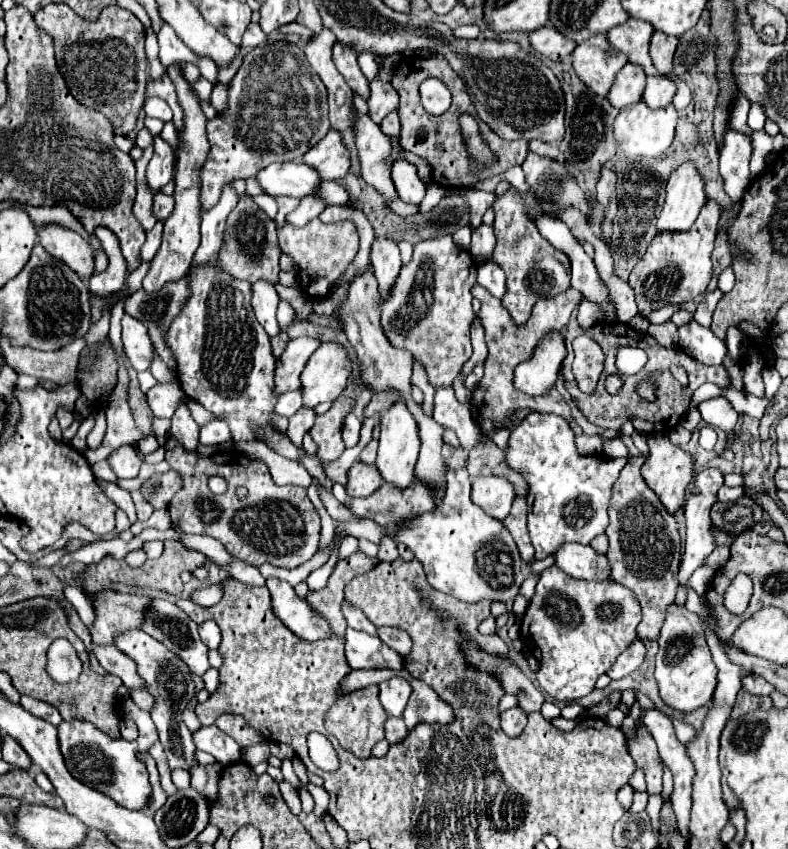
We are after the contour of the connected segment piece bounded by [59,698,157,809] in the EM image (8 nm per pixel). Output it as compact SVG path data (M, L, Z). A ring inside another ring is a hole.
M128 698L122 707L123 716L130 720L133 719L138 726L139 736L135 741L111 739L89 721L73 719L73 721L61 721L59 745L61 745L61 753L65 757L65 765L75 779L79 779L81 783L85 783L87 787L91 787L95 791L109 795L113 801L117 801L119 805L123 805L127 809L145 809L151 787L147 781L145 763L139 761L137 753L147 753L151 749L151 745L157 741L157 731L155 731L150 713L139 709L131 698Z

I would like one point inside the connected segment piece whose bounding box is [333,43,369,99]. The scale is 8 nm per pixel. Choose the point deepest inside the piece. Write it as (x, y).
(345, 59)

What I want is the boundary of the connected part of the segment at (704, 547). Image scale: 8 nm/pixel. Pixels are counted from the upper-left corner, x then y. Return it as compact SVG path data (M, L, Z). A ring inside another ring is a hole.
M707 467L703 471L697 473L693 489L697 489L695 493L691 491L685 503L685 519L687 519L687 539L685 539L685 553L683 553L683 561L681 561L681 569L679 569L679 583L687 585L689 575L701 567L703 559L715 549L713 545L713 537L711 537L711 519L709 519L709 511L713 507L713 503L717 503L717 491L725 485L723 473L719 469Z

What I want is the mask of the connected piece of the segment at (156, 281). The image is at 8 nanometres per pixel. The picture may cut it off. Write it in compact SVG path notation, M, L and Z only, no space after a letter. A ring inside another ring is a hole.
M173 63L167 67L167 75L175 85L175 93L179 99L179 105L183 109L183 129L179 131L179 147L177 147L177 167L175 167L175 209L165 221L163 229L163 243L151 263L149 273L142 281L145 291L159 291L169 279L179 279L187 273L195 249L199 247L199 225L201 225L201 205L199 205L199 169L203 169L203 161L209 153L209 141L207 141L207 117L203 115L199 97L195 95L191 83L183 77L181 63Z

